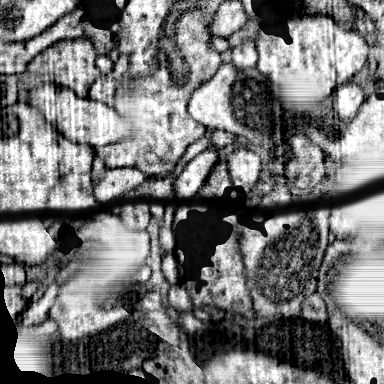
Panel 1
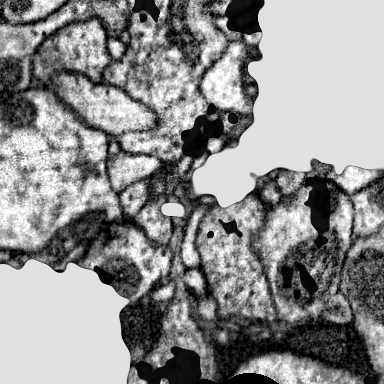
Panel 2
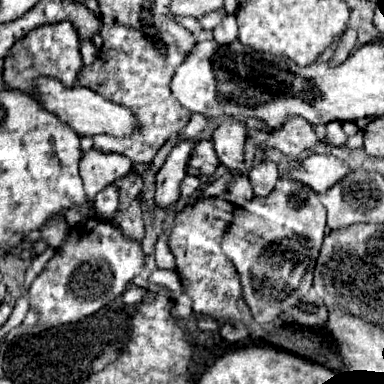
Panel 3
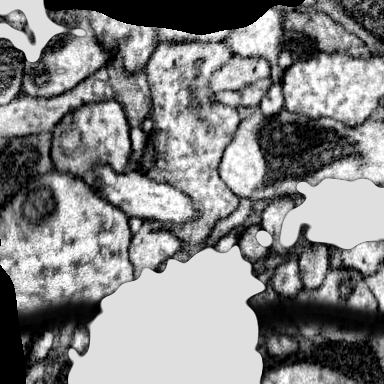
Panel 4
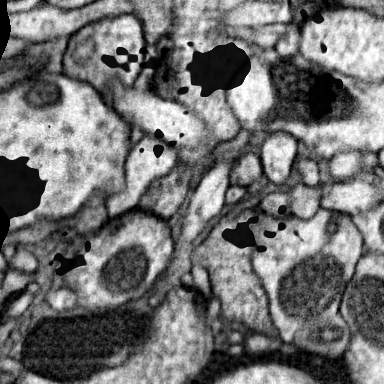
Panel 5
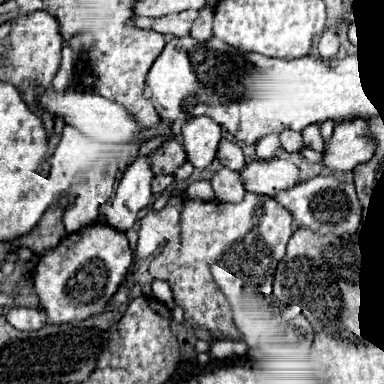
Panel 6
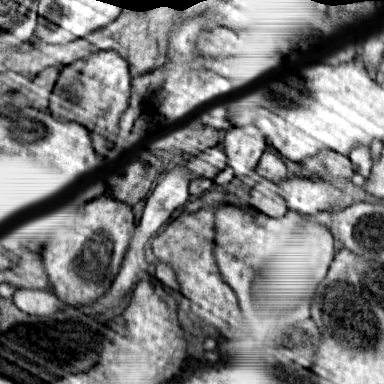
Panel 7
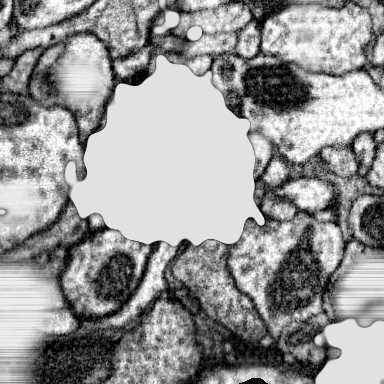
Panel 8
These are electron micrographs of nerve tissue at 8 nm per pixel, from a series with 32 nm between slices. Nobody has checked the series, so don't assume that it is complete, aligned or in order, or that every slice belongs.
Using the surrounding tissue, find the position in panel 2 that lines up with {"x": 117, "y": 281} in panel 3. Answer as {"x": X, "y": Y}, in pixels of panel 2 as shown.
{"x": 142, "y": 280}

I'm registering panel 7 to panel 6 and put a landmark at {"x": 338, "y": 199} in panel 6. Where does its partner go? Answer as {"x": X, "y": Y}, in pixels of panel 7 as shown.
{"x": 382, "y": 226}

